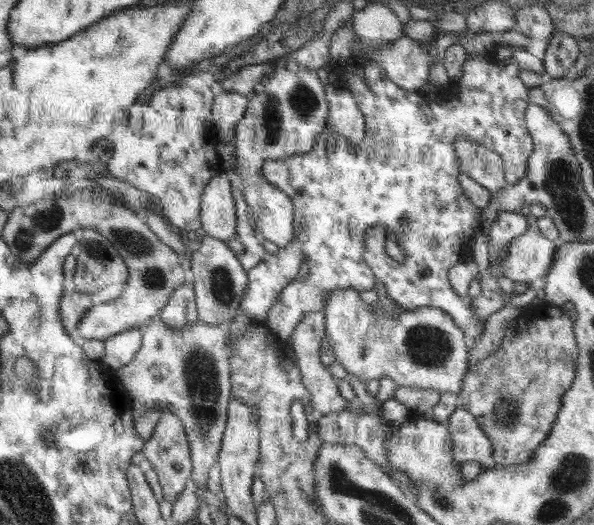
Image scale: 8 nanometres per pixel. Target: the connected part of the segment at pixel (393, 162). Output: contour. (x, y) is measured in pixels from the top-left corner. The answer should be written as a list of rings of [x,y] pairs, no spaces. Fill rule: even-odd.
[[[492,53],[484,54],[473,54],[468,55],[464,59],[461,75],[455,80],[448,84],[449,93],[445,94],[445,101],[429,102],[425,101],[424,97],[419,95],[417,91],[410,92],[406,89],[400,88],[396,83],[393,83],[384,72],[381,64],[377,64],[375,60],[364,59],[364,75],[358,76],[348,72],[347,63],[345,65],[332,66],[332,72],[336,73],[334,83],[337,81],[343,82],[346,89],[349,90],[353,99],[357,102],[359,111],[363,114],[365,124],[365,135],[363,141],[361,141],[356,148],[354,145],[342,135],[335,132],[321,132],[315,140],[315,145],[311,148],[310,152],[281,158],[278,160],[265,160],[262,165],[262,176],[271,184],[273,184],[276,190],[287,193],[292,201],[294,207],[294,239],[287,245],[280,247],[277,253],[268,255],[268,257],[259,262],[253,269],[247,272],[248,284],[246,285],[245,291],[243,292],[240,309],[243,312],[253,318],[263,318],[264,326],[267,327],[272,333],[279,336],[281,339],[288,341],[295,326],[303,319],[303,316],[309,312],[316,312],[325,309],[325,304],[328,301],[328,297],[338,289],[353,288],[358,292],[371,290],[375,288],[376,279],[384,285],[386,289],[386,296],[391,298],[395,303],[398,303],[403,310],[414,310],[415,308],[439,308],[450,314],[451,319],[454,323],[459,326],[465,332],[465,335],[471,335],[473,339],[477,339],[484,330],[483,320],[476,320],[474,318],[474,311],[472,310],[472,300],[470,296],[465,297],[460,294],[458,290],[453,288],[451,279],[448,277],[449,270],[457,262],[461,262],[470,253],[470,248],[473,245],[474,236],[480,229],[480,217],[482,209],[473,205],[461,188],[461,184],[458,180],[460,174],[460,166],[458,155],[455,155],[453,151],[453,141],[459,137],[474,141],[487,149],[496,151],[504,163],[504,178],[506,183],[513,185],[518,182],[519,179],[525,177],[526,167],[528,164],[528,157],[531,155],[533,144],[532,137],[528,132],[524,113],[526,112],[527,106],[530,104],[528,98],[528,88],[523,84],[521,78],[519,78],[519,70],[517,63],[501,63],[493,61]],[[389,234],[397,235],[399,244],[402,245],[402,249],[406,253],[406,261],[399,263],[393,260],[385,253],[385,241]],[[305,263],[309,268],[309,273],[306,277],[300,277],[296,279],[296,275],[300,270],[301,264]]]

